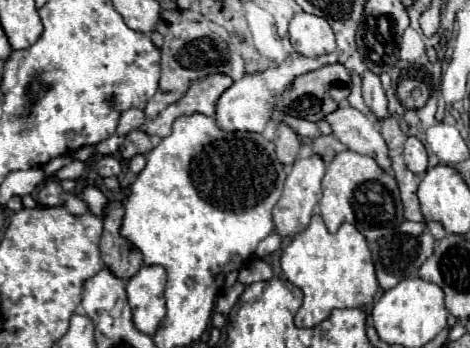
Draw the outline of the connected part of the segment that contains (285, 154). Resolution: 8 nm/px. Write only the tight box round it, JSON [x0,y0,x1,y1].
[274,122,300,164]

